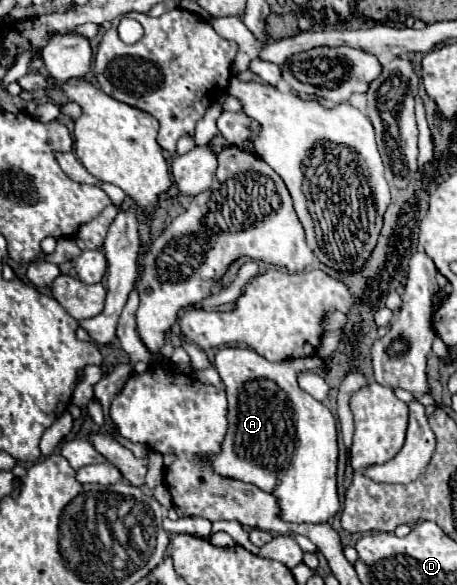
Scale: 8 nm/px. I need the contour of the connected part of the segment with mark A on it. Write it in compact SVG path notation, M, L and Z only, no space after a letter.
M223 347L215 355L215 369L219 371L227 399L229 399L229 427L219 455L213 455L213 467L219 475L243 479L255 483L257 487L271 491L279 499L281 519L291 523L323 523L329 521L339 511L337 497L337 429L331 411L305 393L297 385L297 375L307 369L315 369L323 363L321 357L289 359L281 363L271 363L259 353L243 347Z

